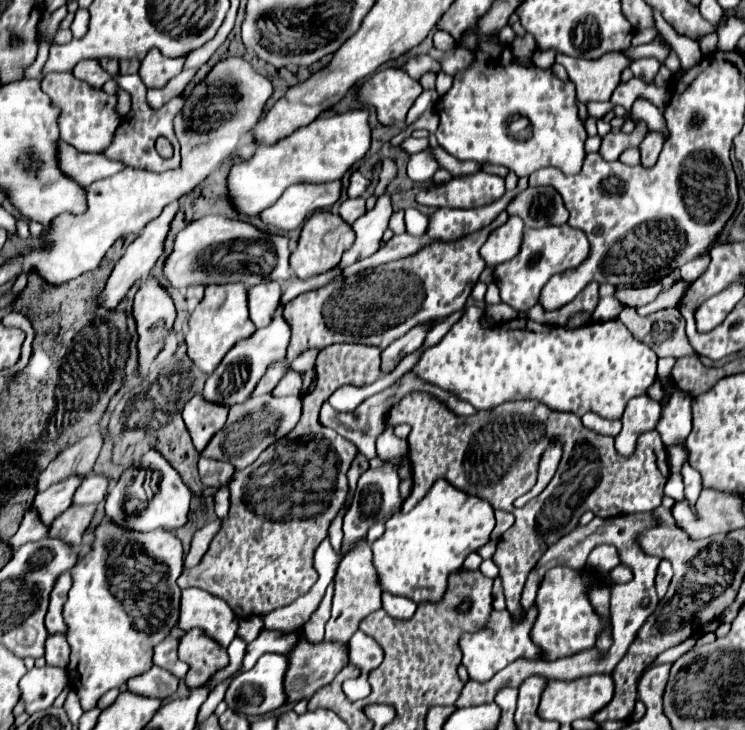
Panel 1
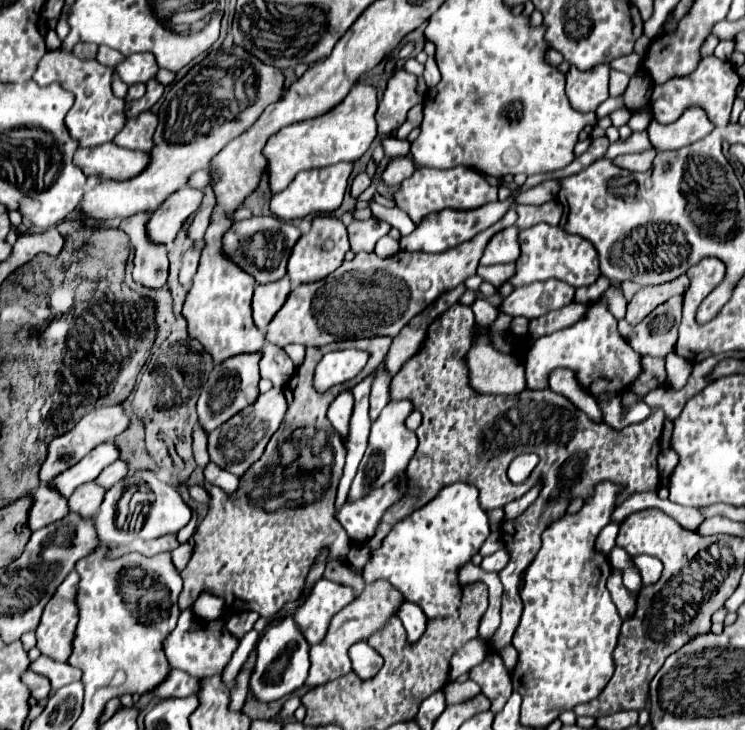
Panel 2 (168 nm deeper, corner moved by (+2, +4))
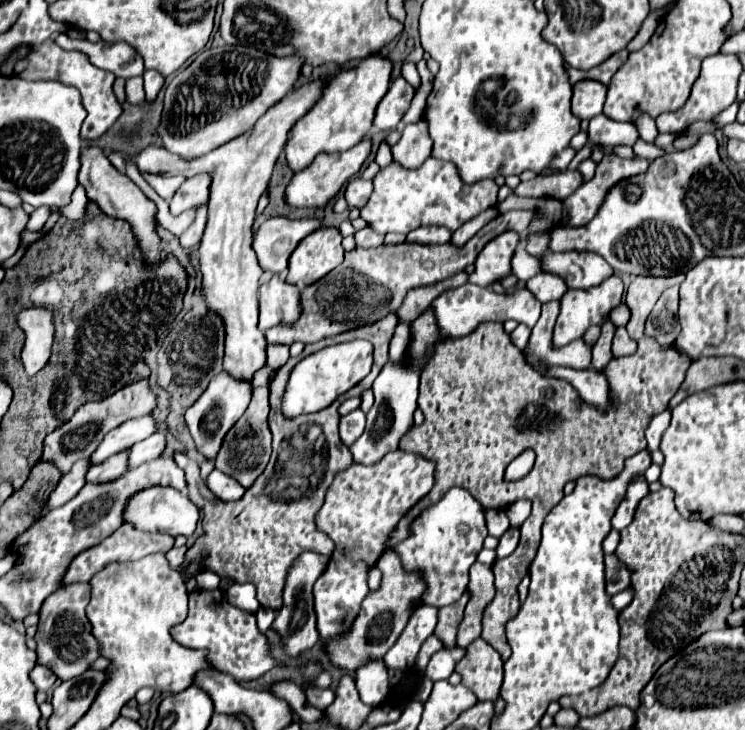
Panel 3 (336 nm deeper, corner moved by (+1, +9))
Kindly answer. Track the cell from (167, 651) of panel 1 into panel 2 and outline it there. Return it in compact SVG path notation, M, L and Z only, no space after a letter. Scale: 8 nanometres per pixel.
M184 610L178 618L178 626L174 628L174 632L170 632L170 636L166 636L164 640L164 654L168 658L168 664L172 668L184 670L190 676L198 676L198 678L206 678L212 674L220 674L224 670L224 666L228 664L232 652L238 646L238 640L224 628L224 620L214 620L214 622L206 622L198 632L188 632L188 628L192 626L192 610Z

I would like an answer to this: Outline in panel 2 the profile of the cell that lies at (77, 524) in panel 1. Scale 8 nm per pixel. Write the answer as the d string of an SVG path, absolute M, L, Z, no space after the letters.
M94 482L78 486L76 492L68 498L70 512L78 512L82 518L92 518L98 512L100 504L102 504L104 492L106 490L98 484L94 484Z

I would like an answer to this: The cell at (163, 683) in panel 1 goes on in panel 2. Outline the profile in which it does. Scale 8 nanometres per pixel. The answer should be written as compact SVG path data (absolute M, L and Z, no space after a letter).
M170 670L170 676L166 676L166 680L162 680L162 684L158 684L158 688L154 688L154 696L158 698L184 698L190 694L198 692L198 678L188 676L182 670Z

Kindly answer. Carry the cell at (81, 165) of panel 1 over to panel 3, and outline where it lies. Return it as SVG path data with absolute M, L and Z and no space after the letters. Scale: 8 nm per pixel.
M309 81L307 85L291 91L279 103L269 107L253 129L199 159L183 159L157 145L151 145L139 155L131 157L137 163L139 171L157 175L209 173L213 179L211 197L207 203L209 221L199 247L199 261L207 307L219 313L225 321L227 337L223 371L231 373L231 377L235 379L251 381L255 371L259 371L267 361L267 341L265 335L257 329L257 289L263 269L259 267L255 251L251 247L251 227L255 221L257 201L267 189L273 165L287 141L289 129L309 111L309 107L313 107L313 103L321 95L319 91L323 91L323 85L323 81Z

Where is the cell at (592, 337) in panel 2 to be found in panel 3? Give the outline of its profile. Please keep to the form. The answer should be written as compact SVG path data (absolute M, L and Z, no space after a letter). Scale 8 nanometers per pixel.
M615 275L593 289L585 289L585 291L583 289L567 289L567 293L561 297L561 311L559 311L554 327L553 343L557 347L563 347L573 339L581 339L583 333L591 325L601 325L609 317L609 309L613 309L615 305L621 303L621 295L623 295L623 283Z

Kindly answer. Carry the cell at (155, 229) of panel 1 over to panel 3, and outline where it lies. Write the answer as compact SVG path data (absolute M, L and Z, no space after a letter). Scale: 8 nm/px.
M201 173L191 179L187 179L173 195L171 199L171 213L179 215L191 207L197 207L201 203L207 203L209 199L209 187L211 187L211 175Z

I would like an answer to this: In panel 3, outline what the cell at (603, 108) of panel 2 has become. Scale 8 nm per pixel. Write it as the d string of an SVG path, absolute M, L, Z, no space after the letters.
M497 206L489 207L489 209L481 212L453 232L451 242L458 247L463 246L471 237L473 237L473 235L475 235L475 233L477 233L477 231L499 214Z

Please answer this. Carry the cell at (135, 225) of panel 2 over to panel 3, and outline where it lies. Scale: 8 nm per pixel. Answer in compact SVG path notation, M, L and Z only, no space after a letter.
M91 145L91 147L85 147L81 151L81 169L79 169L79 183L85 187L87 191L87 197L91 201L95 201L103 213L111 215L111 217L117 217L117 219L125 219L127 223L131 223L133 227L133 233L141 245L141 251L147 259L147 263L155 263L157 257L159 257L159 243L161 243L161 237L157 235L157 229L155 229L155 215L157 215L157 207L151 199L145 197L145 193L123 173L119 173L111 163L109 159L105 157L105 153Z

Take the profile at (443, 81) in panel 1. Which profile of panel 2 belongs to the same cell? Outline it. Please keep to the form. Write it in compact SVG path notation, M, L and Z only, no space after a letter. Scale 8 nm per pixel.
M429 56L425 63L423 77L428 88L432 88L440 82L441 74L433 56Z

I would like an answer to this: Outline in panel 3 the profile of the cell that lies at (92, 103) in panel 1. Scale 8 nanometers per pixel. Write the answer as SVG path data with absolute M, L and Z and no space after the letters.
M53 39L43 41L25 59L19 59L15 63L15 75L21 79L27 79L27 81L51 79L51 81L59 81L63 85L73 85L75 89L79 89L81 99L83 99L83 107L87 109L87 117L85 117L83 127L81 127L81 139L83 141L99 139L121 115L121 105L113 95L115 75L111 75L109 71L93 67L87 61L87 57L77 53L77 51L63 51L61 47L57 47L57 43Z

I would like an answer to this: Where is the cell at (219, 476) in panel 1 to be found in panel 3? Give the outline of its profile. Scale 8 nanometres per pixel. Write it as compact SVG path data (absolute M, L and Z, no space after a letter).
M211 471L209 479L207 479L207 487L221 499L221 501L239 501L239 497L243 497L245 489L231 477L227 477L221 471Z

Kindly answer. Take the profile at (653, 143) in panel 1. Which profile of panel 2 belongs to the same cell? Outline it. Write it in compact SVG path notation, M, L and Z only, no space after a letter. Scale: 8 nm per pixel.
M650 148L650 150L644 150L640 154L626 154L626 156L618 156L614 158L614 162L626 170L632 170L632 172L646 172L650 166L652 166L652 160L656 156L656 150Z

